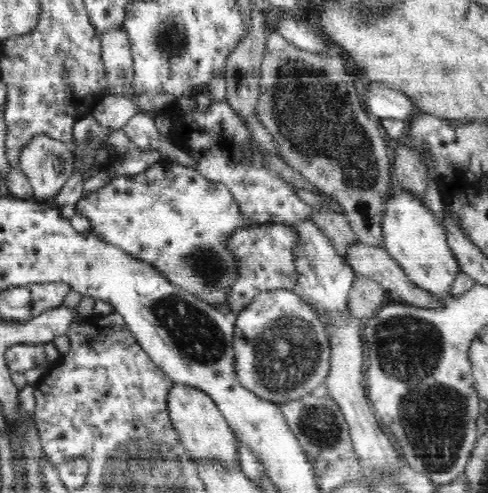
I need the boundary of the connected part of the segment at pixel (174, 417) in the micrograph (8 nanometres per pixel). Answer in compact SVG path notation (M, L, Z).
M172 382L168 412L177 432L176 437L184 445L185 454L194 462L195 467L202 468L204 464L210 464L224 468L225 472L242 472L237 436L206 393Z

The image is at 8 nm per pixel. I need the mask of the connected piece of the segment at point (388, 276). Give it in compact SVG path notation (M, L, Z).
M356 240L348 246L348 254L346 254L346 262L353 268L358 276L368 277L375 281L379 286L382 286L386 292L399 295L405 304L410 306L417 306L425 309L442 309L447 306L449 300L452 298L450 294L444 298L431 295L426 290L414 285L402 267L386 252L385 248L378 248L377 246L370 246L364 244L361 240Z

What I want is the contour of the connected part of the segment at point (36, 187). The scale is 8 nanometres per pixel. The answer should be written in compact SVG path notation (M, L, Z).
M39 134L22 149L19 167L31 183L35 199L50 201L71 178L74 154L62 141Z

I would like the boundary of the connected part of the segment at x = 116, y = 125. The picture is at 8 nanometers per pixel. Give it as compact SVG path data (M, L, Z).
M106 95L96 104L91 116L96 119L101 129L109 132L122 129L132 116L140 113L132 96Z

